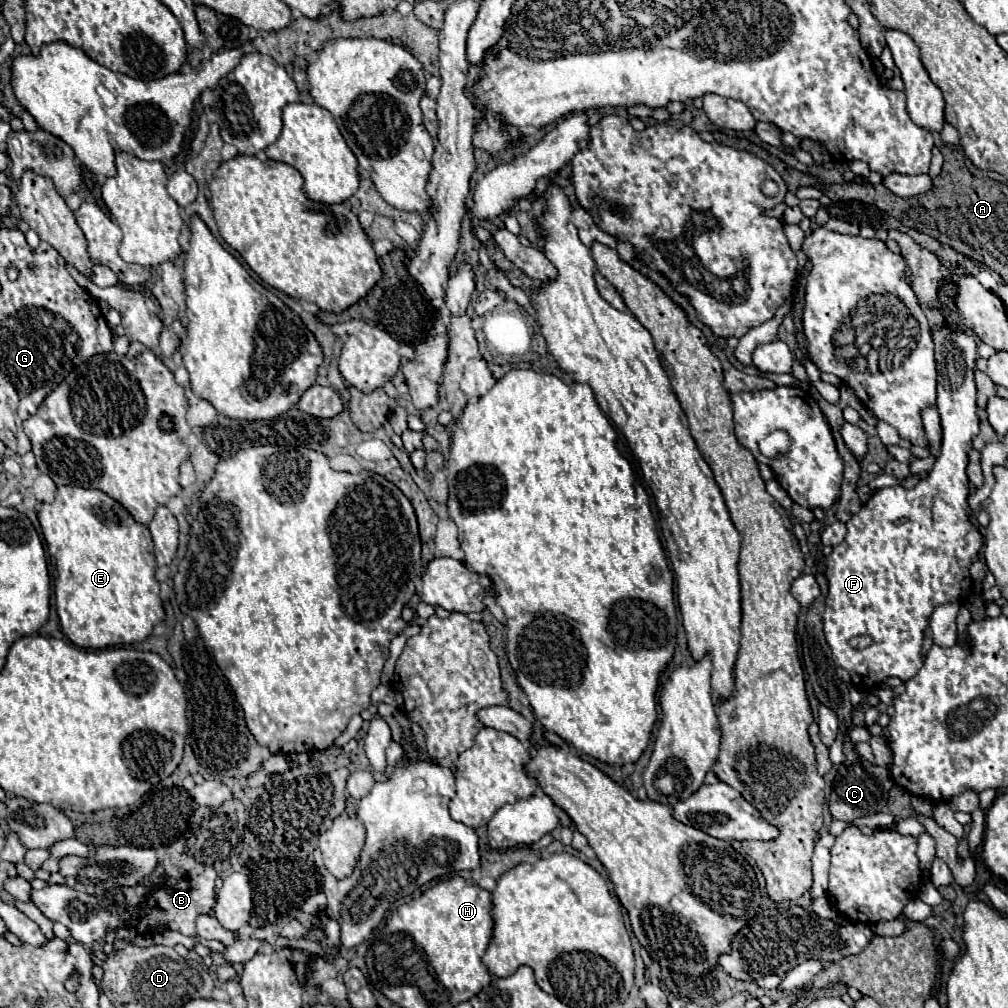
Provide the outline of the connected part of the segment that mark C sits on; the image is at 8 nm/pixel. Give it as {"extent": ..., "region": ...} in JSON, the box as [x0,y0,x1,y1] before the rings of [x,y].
{"extent":[829,745,895,824],"region":[[[853,745],[853,747],[855,752],[855,754],[851,754],[851,758],[853,758],[853,760],[847,760],[847,762],[845,762],[845,764],[843,764],[841,768],[837,768],[837,776],[835,776],[835,782],[833,782],[833,792],[831,792],[831,798],[829,798],[829,810],[831,810],[831,814],[833,814],[833,818],[837,818],[837,820],[843,820],[843,822],[847,822],[847,824],[849,824],[849,822],[853,822],[853,820],[857,820],[857,818],[861,818],[861,816],[873,816],[873,814],[879,814],[879,812],[883,812],[883,810],[887,808],[887,798],[889,798],[889,790],[891,790],[891,788],[893,788],[893,784],[895,784],[895,782],[893,782],[893,776],[891,776],[891,772],[889,772],[887,768],[881,768],[881,766],[877,766],[877,764],[871,764],[871,762],[867,762],[867,760],[865,760],[863,756],[859,756],[857,751],[855,750],[855,745]]]}

